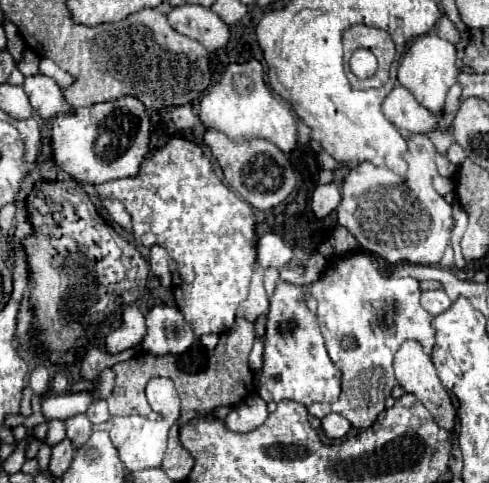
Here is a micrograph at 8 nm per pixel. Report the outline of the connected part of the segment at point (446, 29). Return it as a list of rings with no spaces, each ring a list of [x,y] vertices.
[[[442,16],[440,18],[440,22],[438,22],[438,36],[440,38],[444,38],[444,40],[448,40],[448,42],[458,42],[460,40],[460,34],[458,34],[458,30],[456,30],[456,26],[454,26],[454,22],[450,22],[450,18],[448,16]]]

